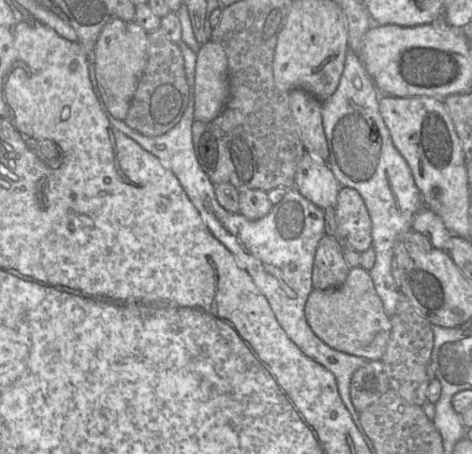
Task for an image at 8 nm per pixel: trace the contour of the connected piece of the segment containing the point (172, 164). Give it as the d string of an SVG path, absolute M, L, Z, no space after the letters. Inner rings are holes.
M190 86L188 88L188 104L181 120L163 135L147 137L130 129L124 120L116 120L108 113L107 117L116 129L154 155L175 175L208 230L233 254L237 265L251 276L266 297L278 323L290 340L304 355L334 375L344 406L357 429L362 430L359 413L354 409L350 399L350 382L353 373L367 360L330 347L311 330L304 313L305 304L313 290L312 268L315 252L319 241L325 235L325 210L306 199L295 187L286 188L288 190L284 198L259 220L250 220L240 213L224 209L216 199L214 183L202 169L194 150L192 141L192 125L195 121L194 92L190 92ZM281 280L296 293L295 298L287 296L280 286Z

